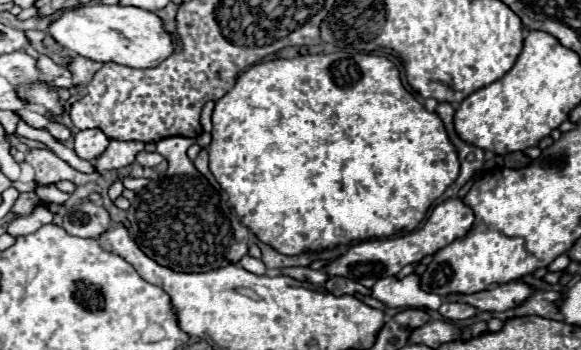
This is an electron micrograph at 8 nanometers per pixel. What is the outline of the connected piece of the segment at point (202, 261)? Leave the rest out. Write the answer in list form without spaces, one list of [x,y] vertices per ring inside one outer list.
[[[166,137],[158,141],[156,143],[158,153],[168,161],[168,171],[160,179],[150,181],[142,191],[138,191],[136,199],[128,209],[130,233],[136,239],[138,247],[160,265],[184,273],[198,273],[226,267],[230,263],[238,263],[248,253],[248,229],[242,225],[242,221],[238,219],[234,207],[226,201],[226,197],[208,183],[208,179],[194,167],[194,163],[186,155],[188,147],[194,143],[196,139],[188,137]]]

